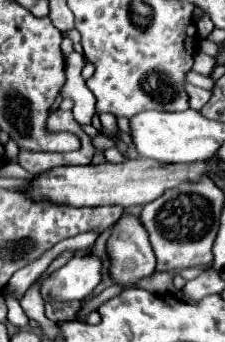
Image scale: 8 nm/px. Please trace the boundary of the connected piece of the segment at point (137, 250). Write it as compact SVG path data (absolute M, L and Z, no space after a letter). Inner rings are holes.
M121 217L107 241L111 257L111 273L115 283L133 285L141 277L155 271L155 255L147 239L147 231L137 217Z

